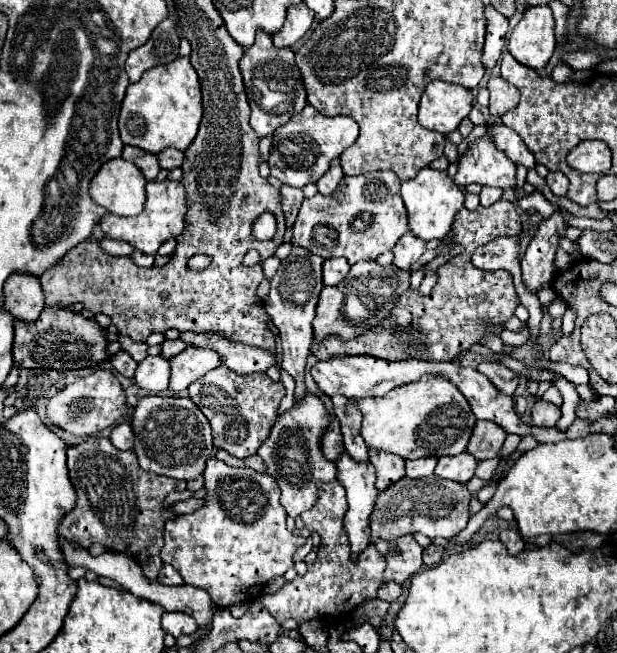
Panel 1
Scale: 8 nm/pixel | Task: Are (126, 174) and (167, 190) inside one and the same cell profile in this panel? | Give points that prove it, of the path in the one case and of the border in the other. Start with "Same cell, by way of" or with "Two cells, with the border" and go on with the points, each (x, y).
Two cells, with the border (108, 212), (113, 215), (120, 215), (125, 217), (135, 216), (141, 213), (141, 211), (144, 209), (144, 204), (146, 201), (146, 184), (148, 182)

